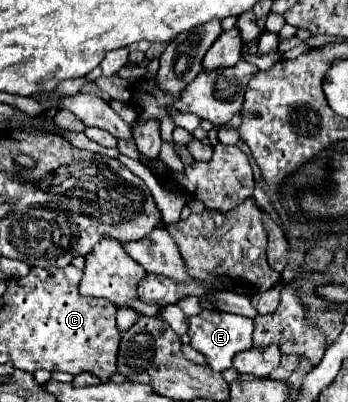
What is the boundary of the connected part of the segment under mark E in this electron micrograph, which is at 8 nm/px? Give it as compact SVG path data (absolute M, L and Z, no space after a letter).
M202 310L198 316L188 318L190 344L206 356L208 366L216 372L228 370L232 366L232 358L236 352L252 348L252 330L254 322L250 318L242 318L238 314L228 314L220 310Z

